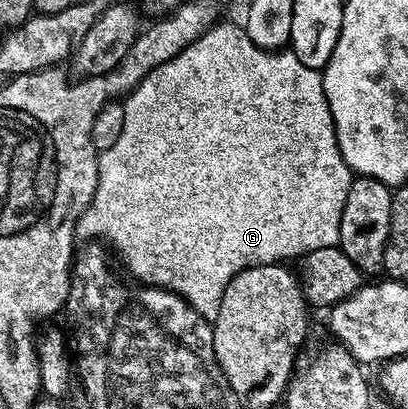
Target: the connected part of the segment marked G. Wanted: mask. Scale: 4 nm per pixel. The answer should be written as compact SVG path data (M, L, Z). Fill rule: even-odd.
M220 22L198 37L195 44L170 58L170 62L162 62L162 66L150 70L141 84L128 93L123 105L126 110L126 126L122 126L118 142L114 142L110 150L99 153L98 186L90 206L80 215L78 228L88 238L95 238L110 246L115 255L117 252L121 262L128 267L127 275L133 281L172 291L181 296L202 318L211 322L218 318L226 286L230 286L230 282L242 270L263 264L292 262L295 256L303 258L314 250L339 245L342 214L346 210L354 173L346 166L342 150L338 150L338 138L330 106L326 102L323 75L317 69L298 62L291 50L259 48L239 23Z

